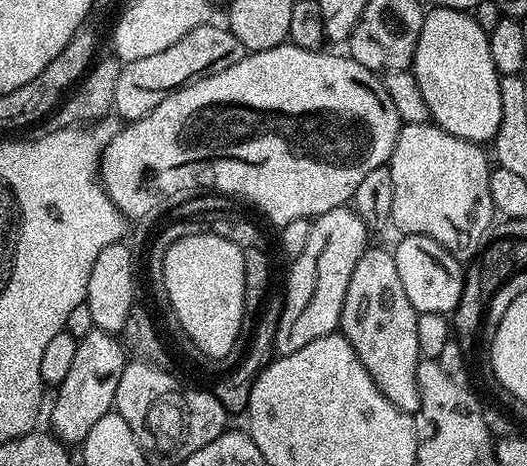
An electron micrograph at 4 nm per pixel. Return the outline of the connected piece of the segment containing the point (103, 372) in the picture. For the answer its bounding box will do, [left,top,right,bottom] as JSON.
[50,328,128,445]

